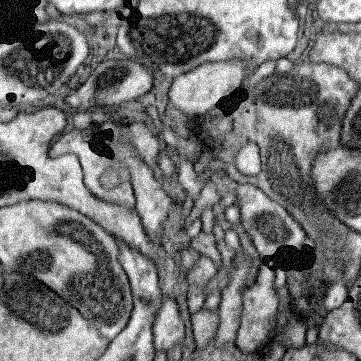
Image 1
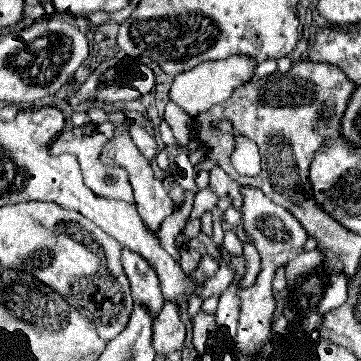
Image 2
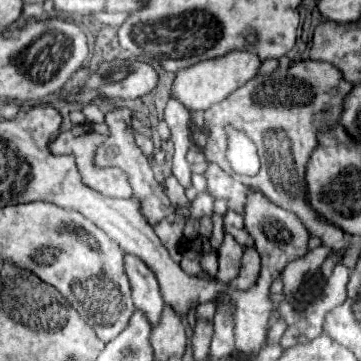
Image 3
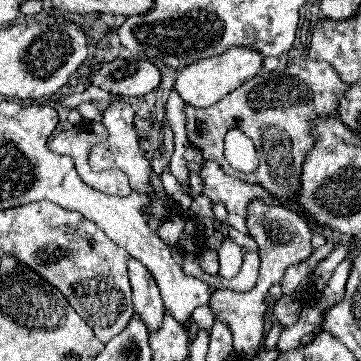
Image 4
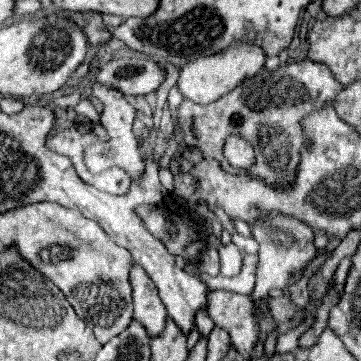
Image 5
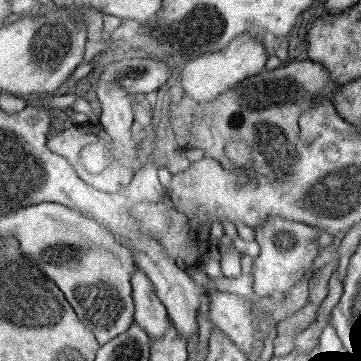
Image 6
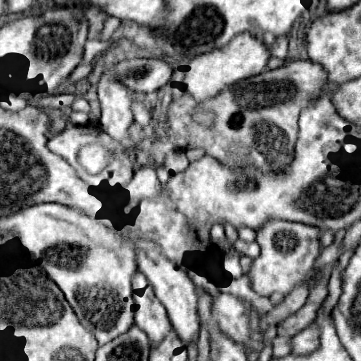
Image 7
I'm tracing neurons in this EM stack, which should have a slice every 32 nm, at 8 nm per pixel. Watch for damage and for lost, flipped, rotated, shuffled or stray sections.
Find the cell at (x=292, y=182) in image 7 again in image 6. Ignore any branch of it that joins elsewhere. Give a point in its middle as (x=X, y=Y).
(x=336, y=182)

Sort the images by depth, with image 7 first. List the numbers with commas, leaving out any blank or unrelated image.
7, 6, 5, 4, 3, 2, 1

